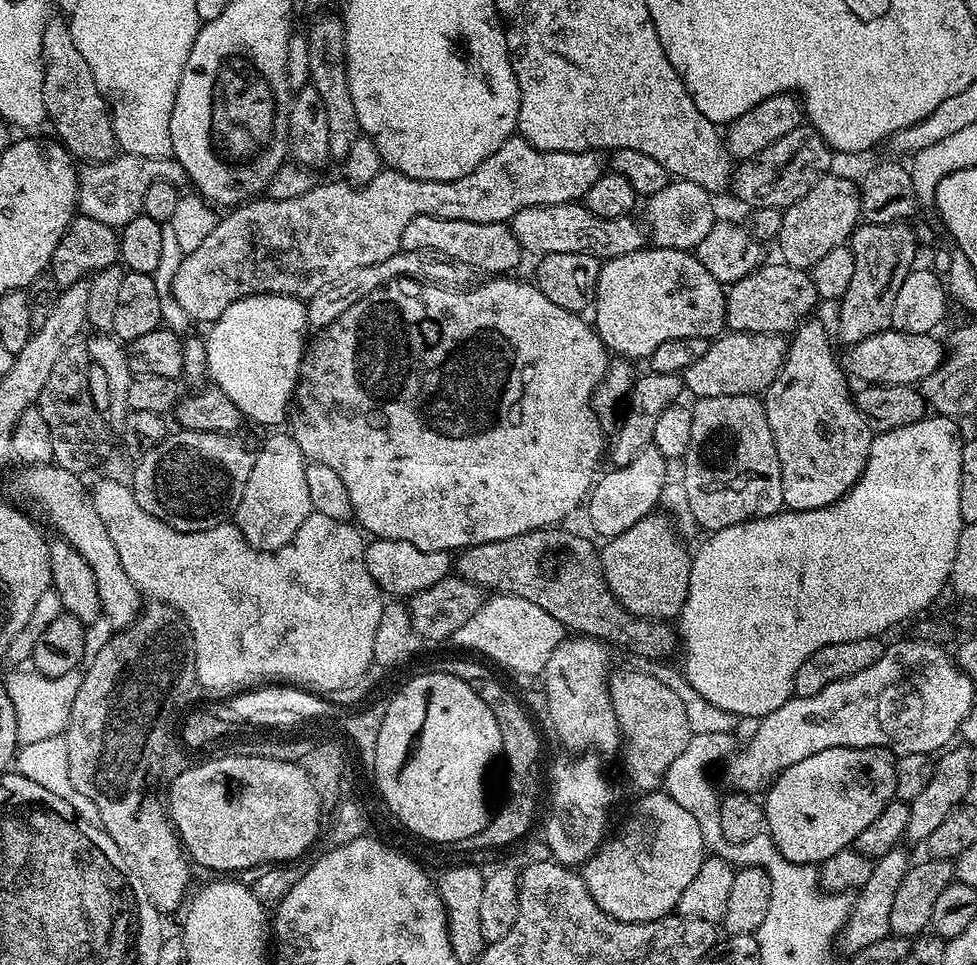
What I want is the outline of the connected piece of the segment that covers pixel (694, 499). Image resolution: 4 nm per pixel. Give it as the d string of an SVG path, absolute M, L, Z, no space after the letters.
M756 396L699 398L695 403L691 405L690 446L682 458L682 483L686 486L688 512L693 521L713 533L726 530L726 526L738 526L747 520L776 515L784 508L782 470L778 462L778 450L770 434L770 422L766 422L763 403Z

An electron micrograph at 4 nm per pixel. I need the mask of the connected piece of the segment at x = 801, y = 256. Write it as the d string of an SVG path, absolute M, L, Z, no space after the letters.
M829 174L823 176L798 202L783 209L782 230L778 237L783 263L792 268L811 270L814 262L830 250L845 247L851 241L852 232L861 223L860 185L854 179L847 180L844 176Z

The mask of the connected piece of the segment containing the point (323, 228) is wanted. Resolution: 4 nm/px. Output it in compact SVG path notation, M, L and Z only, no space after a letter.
M514 134L501 148L494 150L494 154L490 154L490 158L486 158L486 162L482 162L470 174L466 174L457 180L419 180L418 178L410 178L401 172L381 170L368 184L361 184L359 186L353 186L347 182L339 182L340 184L324 184L324 182L320 182L317 183L316 187L298 198L282 198L281 200L253 198L231 209L227 214L221 215L217 219L214 230L210 230L210 235L202 242L202 246L198 246L198 250L189 252L183 257L184 261L177 266L176 273L172 276L172 296L176 299L177 306L190 319L201 320L204 326L211 325L212 321L217 320L222 314L222 310L226 310L226 306L230 306L247 296L261 296L267 292L273 292L279 296L293 296L307 302L314 294L318 294L318 290L322 290L322 286L330 286L330 282L338 282L338 278L343 278L346 274L350 274L350 270L358 270L358 266L374 266L374 262L386 262L386 258L390 258L396 252L401 251L400 239L402 238L402 230L406 230L407 224L414 222L414 218L419 216L437 216L438 218L461 220L462 222L502 224L511 221L512 216L518 214L518 210L526 210L530 206L538 206L539 204L571 204L583 201L586 190L590 190L590 186L594 186L594 182L598 182L598 178L602 174L600 160L596 156L599 155L592 150L587 152L539 152L529 140L525 140L519 134Z

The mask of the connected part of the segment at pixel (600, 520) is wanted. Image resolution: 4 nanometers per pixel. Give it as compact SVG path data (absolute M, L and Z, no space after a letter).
M649 446L634 458L634 462L626 462L621 468L613 467L605 476L603 473L593 483L586 501L593 530L603 538L611 538L630 530L634 522L642 522L642 518L653 515L660 504L662 490L670 483L668 468L670 461L658 449Z

